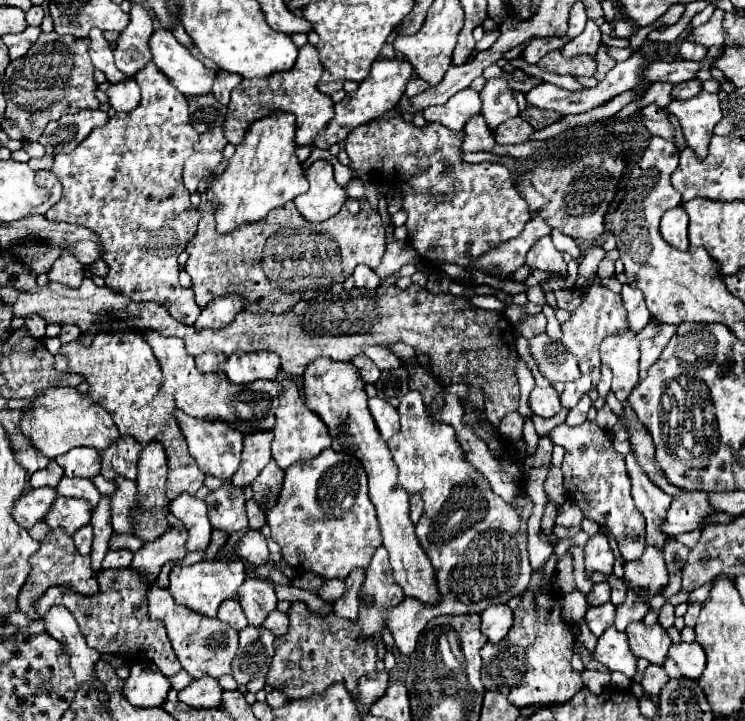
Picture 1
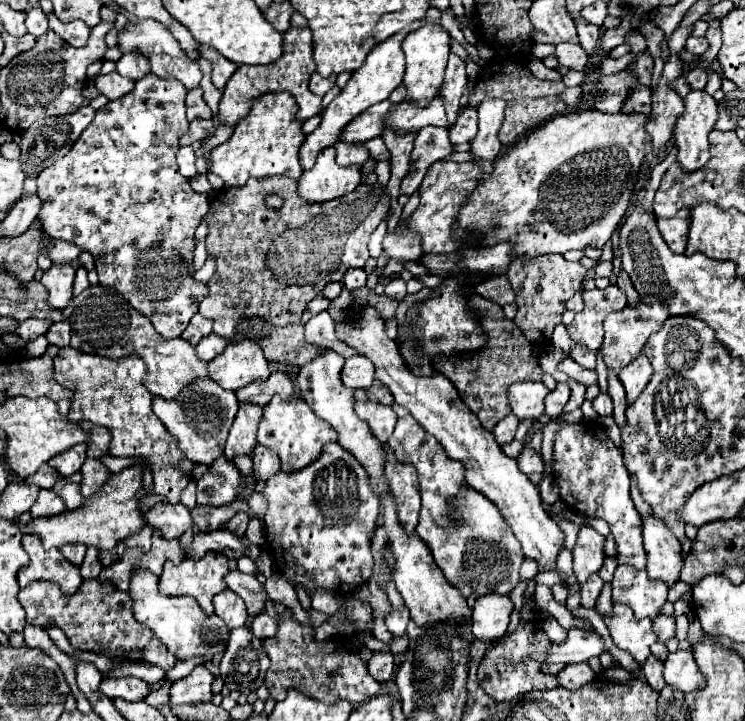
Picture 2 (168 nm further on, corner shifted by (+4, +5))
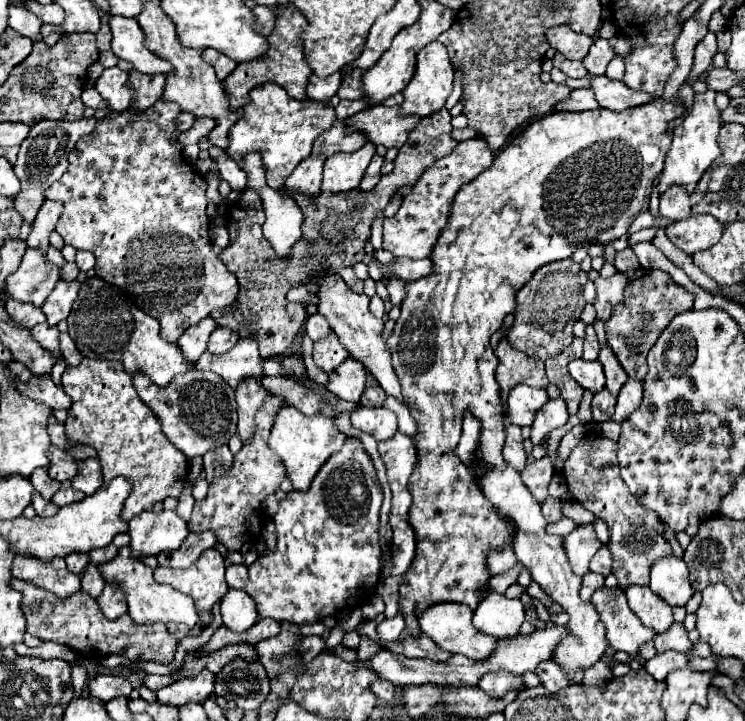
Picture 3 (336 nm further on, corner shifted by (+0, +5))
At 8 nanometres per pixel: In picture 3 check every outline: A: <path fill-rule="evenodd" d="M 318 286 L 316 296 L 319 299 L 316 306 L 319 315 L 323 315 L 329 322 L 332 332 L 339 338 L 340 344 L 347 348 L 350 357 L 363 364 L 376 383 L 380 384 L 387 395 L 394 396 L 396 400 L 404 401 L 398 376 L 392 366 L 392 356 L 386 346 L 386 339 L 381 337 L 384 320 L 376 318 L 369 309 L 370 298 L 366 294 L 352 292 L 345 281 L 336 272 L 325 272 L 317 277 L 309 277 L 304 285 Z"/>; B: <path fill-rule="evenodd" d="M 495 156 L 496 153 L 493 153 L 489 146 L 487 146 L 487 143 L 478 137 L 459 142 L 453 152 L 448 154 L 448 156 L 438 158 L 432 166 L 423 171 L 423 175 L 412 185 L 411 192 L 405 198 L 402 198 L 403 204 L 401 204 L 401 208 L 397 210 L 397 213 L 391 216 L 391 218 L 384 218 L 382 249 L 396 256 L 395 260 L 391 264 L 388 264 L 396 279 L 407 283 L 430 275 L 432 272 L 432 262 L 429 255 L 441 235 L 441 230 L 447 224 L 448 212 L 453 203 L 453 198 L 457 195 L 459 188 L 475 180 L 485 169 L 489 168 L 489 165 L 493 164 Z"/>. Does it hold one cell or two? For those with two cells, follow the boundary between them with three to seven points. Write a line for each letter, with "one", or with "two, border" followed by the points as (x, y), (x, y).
A: one
B: two, border (396, 257), (412, 258), (428, 258)

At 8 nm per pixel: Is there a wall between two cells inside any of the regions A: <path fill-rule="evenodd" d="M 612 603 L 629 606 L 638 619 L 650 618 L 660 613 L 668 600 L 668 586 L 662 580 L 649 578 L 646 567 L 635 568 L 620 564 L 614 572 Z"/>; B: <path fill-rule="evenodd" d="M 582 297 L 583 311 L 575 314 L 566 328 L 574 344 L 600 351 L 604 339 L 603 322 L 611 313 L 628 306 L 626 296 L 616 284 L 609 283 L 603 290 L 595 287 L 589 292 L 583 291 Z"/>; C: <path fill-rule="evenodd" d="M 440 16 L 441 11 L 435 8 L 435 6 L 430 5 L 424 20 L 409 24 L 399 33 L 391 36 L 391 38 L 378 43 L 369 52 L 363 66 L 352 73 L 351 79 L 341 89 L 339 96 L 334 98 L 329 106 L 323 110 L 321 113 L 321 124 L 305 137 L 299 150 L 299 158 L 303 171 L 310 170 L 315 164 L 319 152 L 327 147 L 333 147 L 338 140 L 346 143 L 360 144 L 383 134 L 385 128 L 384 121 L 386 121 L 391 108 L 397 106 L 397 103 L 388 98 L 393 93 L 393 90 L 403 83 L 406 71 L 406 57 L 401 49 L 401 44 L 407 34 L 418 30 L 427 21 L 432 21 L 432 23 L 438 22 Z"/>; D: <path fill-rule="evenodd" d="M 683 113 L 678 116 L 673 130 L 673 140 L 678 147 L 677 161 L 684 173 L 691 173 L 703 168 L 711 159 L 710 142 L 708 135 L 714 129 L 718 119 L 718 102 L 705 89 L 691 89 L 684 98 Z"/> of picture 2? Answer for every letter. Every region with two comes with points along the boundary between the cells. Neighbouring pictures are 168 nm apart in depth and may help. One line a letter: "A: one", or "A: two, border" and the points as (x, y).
A: one
B: one
C: two, border (387, 99), (371, 105), (356, 115), (339, 133), (339, 139)
D: one

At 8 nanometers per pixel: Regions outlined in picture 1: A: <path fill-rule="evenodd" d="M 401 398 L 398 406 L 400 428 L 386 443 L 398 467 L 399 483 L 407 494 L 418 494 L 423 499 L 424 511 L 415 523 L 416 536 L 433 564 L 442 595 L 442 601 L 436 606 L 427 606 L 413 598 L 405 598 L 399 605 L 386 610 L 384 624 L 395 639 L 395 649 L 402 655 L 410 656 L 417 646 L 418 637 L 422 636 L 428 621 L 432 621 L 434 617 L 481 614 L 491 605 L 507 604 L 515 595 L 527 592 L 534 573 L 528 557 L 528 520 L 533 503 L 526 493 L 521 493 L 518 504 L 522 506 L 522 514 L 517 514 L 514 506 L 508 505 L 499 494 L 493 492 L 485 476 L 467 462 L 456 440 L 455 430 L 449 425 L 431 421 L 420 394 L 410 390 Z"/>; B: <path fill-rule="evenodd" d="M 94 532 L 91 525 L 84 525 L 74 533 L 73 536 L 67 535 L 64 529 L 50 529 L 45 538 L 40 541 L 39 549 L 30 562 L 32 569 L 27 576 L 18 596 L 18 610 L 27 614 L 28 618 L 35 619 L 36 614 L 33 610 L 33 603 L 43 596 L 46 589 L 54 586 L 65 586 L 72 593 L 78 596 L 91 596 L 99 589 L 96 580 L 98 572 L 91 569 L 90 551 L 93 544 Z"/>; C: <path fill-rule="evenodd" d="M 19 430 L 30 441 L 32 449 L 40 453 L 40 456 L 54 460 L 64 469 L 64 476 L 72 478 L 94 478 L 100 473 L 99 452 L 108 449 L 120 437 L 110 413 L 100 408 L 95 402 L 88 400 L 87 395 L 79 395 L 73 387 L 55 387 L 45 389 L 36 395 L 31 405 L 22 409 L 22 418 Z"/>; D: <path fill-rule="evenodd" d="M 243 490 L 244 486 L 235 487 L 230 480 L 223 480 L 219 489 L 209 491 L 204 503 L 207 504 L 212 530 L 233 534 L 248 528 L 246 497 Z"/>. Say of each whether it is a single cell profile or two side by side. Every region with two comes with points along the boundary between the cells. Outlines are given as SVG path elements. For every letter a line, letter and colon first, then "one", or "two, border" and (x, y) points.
A: one
B: two, border (72, 536), (74, 546), (82, 554), (89, 555)
C: two, border (99, 451), (90, 446), (74, 446), (54, 460)
D: one

